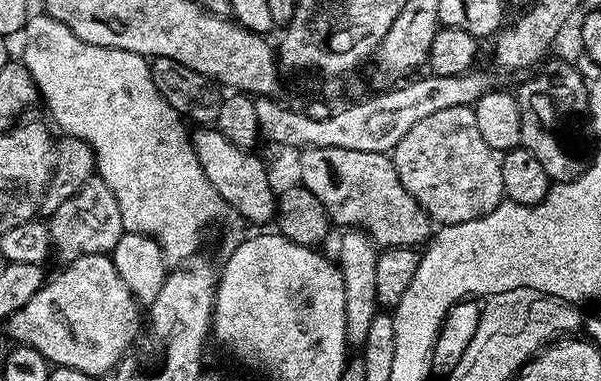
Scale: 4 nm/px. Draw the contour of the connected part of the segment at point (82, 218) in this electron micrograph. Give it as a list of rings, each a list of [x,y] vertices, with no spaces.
[[[99,177],[87,180],[75,194],[67,197],[67,201],[63,201],[63,205],[59,205],[59,209],[48,216],[47,226],[52,254],[58,255],[62,259],[60,262],[65,265],[84,255],[109,255],[115,249],[119,237],[126,232],[123,217],[119,213],[119,201],[115,201],[115,193],[111,193],[111,189],[107,189],[107,185]]]

